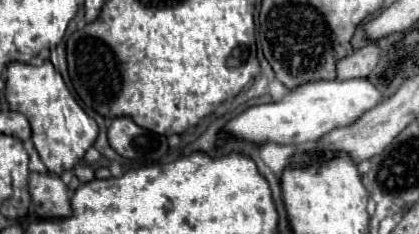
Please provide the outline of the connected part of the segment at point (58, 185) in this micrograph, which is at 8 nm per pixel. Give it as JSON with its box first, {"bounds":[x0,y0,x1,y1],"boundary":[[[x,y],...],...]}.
{"bounds":[29,174,71,218],"boundary":[[[29,174],[29,194],[35,214],[41,218],[65,218],[71,216],[69,190],[55,174]]]}

